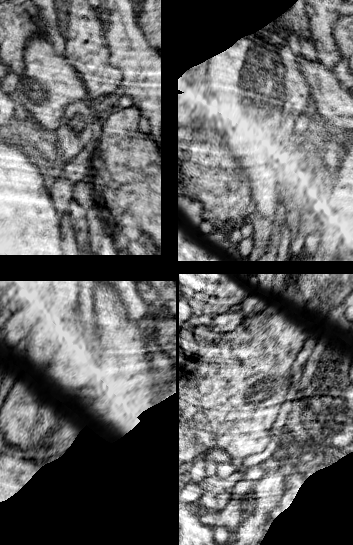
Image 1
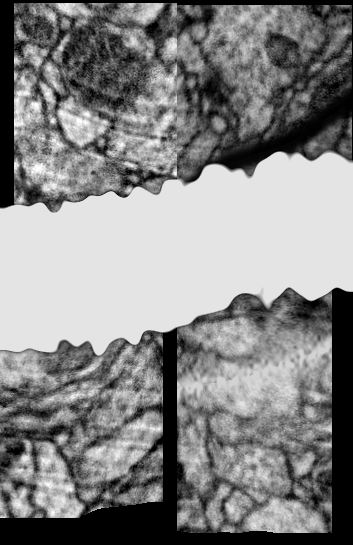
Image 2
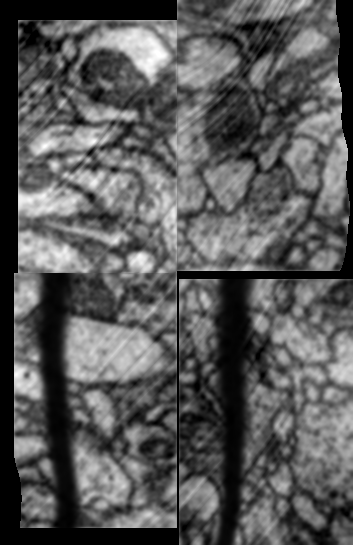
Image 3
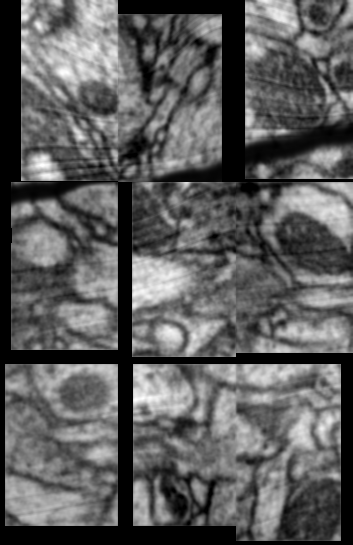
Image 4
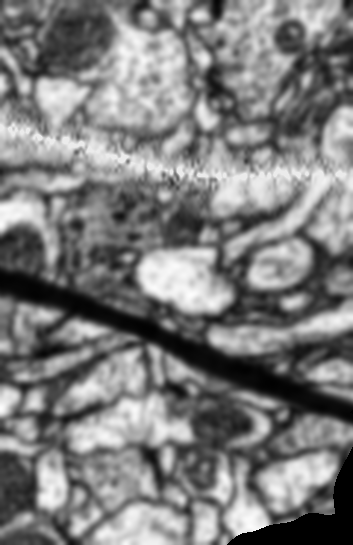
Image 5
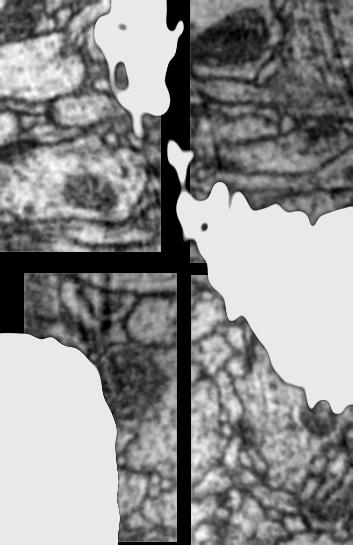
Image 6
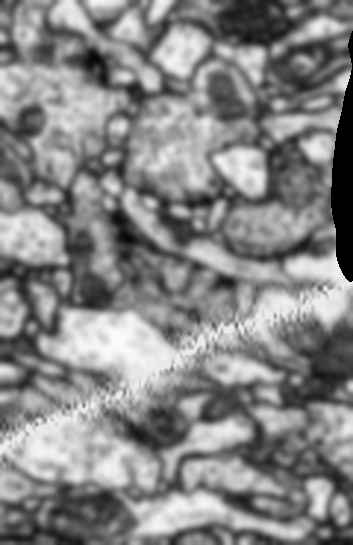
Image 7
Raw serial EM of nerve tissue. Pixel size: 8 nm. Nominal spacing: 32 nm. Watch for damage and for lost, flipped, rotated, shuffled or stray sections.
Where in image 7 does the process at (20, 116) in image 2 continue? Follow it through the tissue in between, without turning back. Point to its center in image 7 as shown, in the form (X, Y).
(320, 146)

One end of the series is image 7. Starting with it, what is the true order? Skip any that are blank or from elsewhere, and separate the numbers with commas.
7, 1, 3, 5, 6, 4, 2

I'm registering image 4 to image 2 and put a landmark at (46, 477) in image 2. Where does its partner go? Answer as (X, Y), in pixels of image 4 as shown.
(144, 517)

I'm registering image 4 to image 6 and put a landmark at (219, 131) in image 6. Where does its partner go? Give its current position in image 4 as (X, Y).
(326, 339)

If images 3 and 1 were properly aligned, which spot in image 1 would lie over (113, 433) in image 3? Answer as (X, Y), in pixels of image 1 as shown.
(81, 156)

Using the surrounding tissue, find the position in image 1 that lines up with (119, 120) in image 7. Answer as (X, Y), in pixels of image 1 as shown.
(220, 324)

